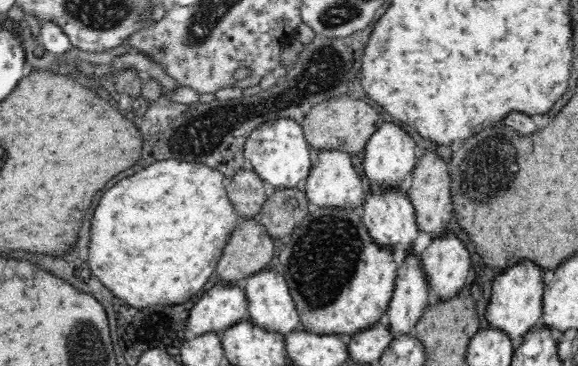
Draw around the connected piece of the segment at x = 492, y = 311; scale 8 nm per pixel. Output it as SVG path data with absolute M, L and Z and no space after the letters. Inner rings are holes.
M532 262L516 264L508 272L497 274L485 313L489 326L503 330L515 344L522 340L524 334L540 320L543 311L543 290L547 279L548 275L542 274L540 268Z

